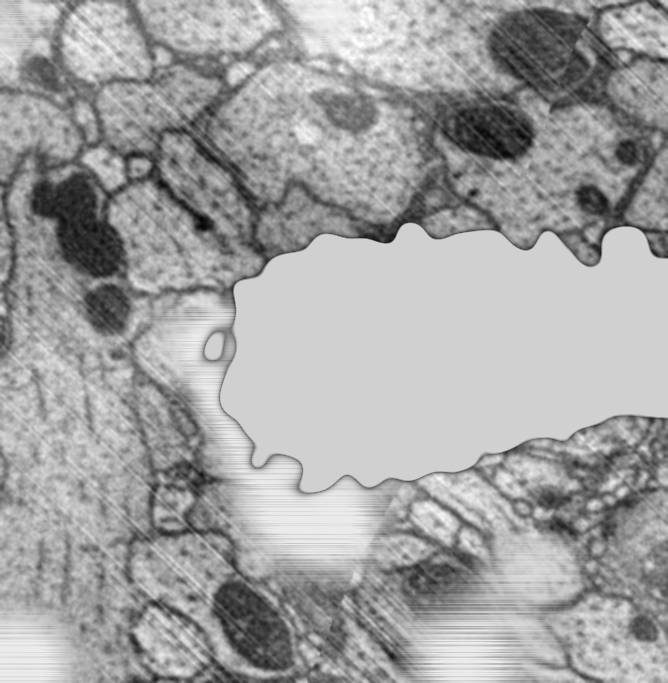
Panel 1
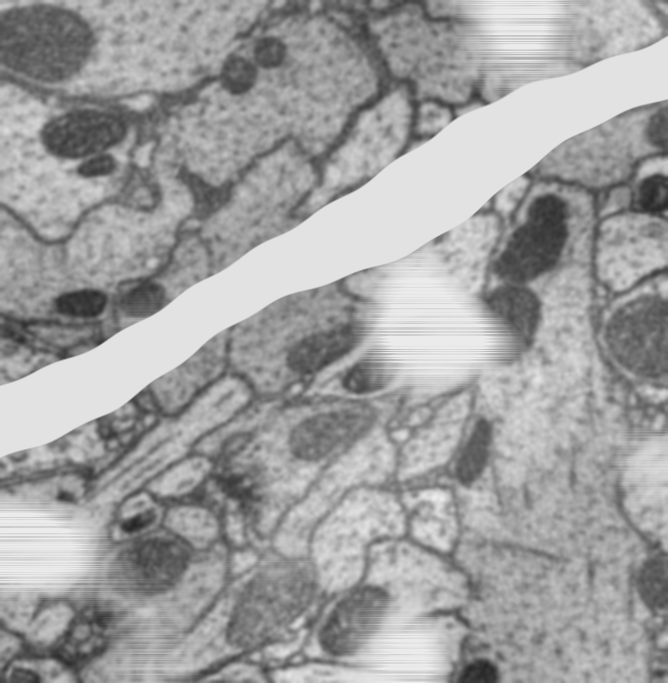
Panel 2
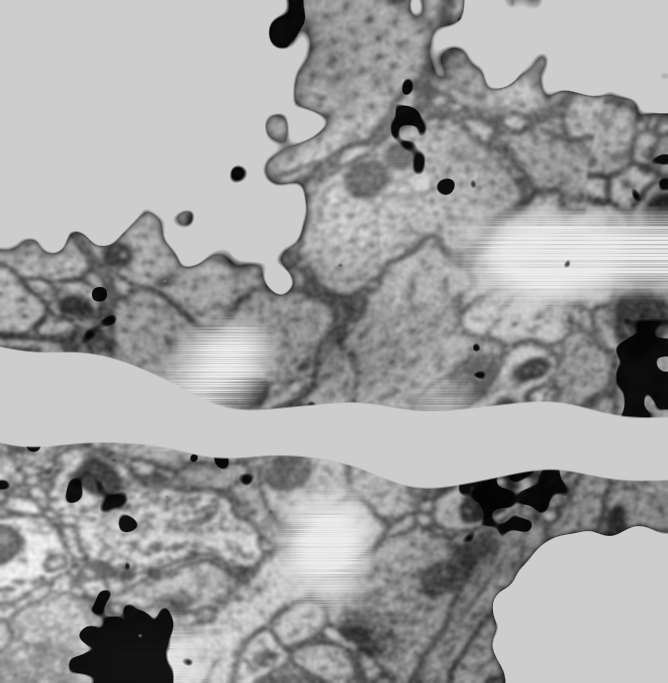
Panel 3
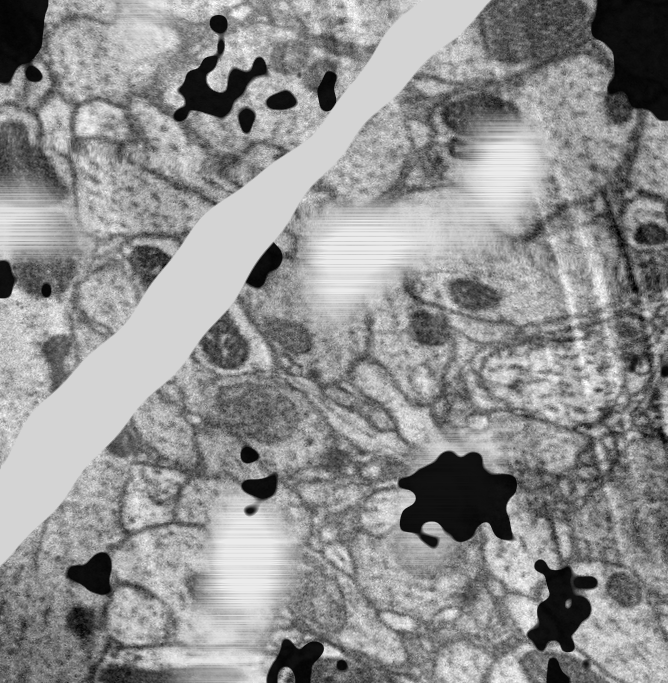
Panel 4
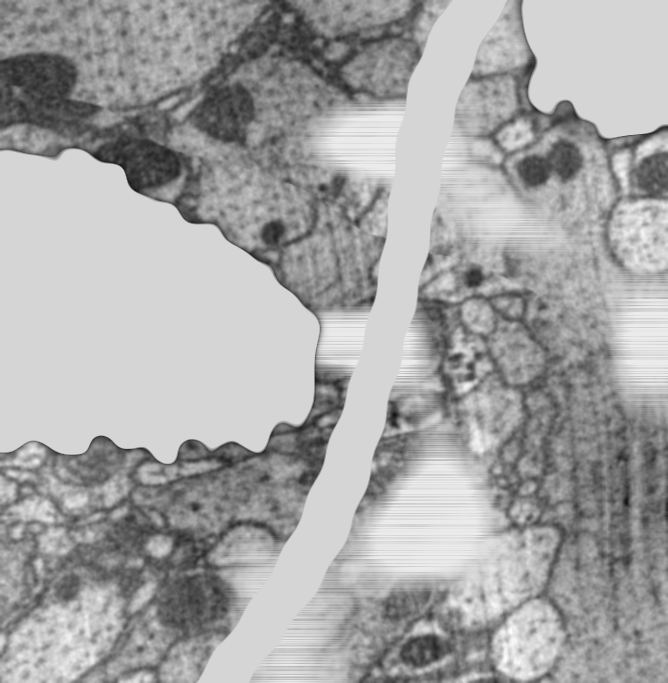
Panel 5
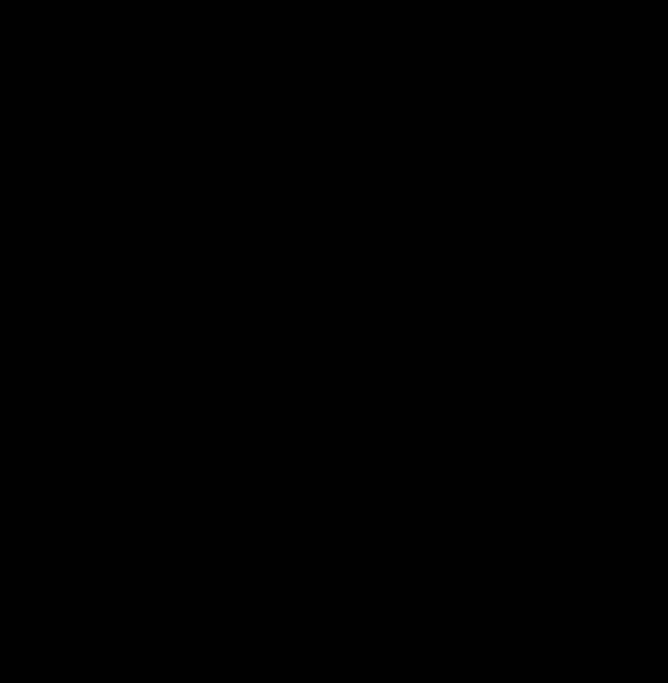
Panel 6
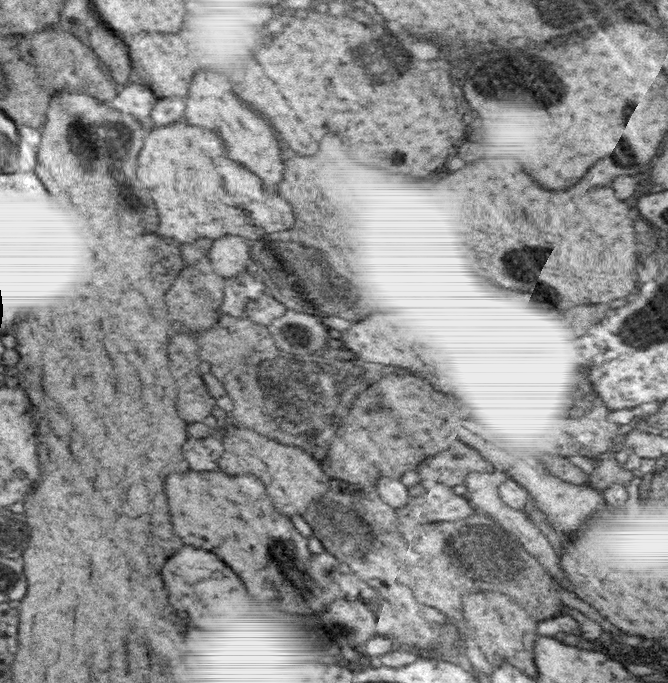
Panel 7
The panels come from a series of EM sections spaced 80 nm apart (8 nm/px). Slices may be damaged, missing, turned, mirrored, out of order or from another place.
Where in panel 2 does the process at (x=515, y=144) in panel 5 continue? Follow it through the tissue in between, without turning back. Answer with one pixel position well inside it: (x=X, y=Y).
(x=510, y=192)

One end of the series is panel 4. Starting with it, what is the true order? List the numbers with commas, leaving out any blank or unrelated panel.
4, 2, 3, 1, 7, 5

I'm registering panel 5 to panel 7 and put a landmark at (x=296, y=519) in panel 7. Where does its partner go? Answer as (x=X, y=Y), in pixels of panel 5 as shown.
(x=442, y=593)

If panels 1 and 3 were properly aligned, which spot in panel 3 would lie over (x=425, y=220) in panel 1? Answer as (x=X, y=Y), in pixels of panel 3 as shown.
(x=304, y=295)

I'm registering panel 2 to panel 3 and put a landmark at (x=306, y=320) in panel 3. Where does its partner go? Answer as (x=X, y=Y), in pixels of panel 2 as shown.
(x=171, y=197)

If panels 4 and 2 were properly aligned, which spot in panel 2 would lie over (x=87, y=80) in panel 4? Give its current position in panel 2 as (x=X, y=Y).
(x=442, y=86)

